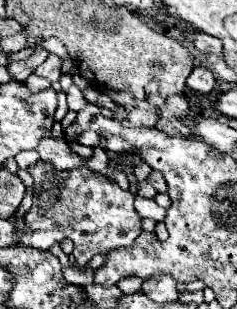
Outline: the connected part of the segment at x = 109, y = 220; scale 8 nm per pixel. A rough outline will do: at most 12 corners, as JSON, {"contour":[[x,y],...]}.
{"contour":[[29,165],[33,231],[79,265],[141,233],[133,195],[89,167]]}

